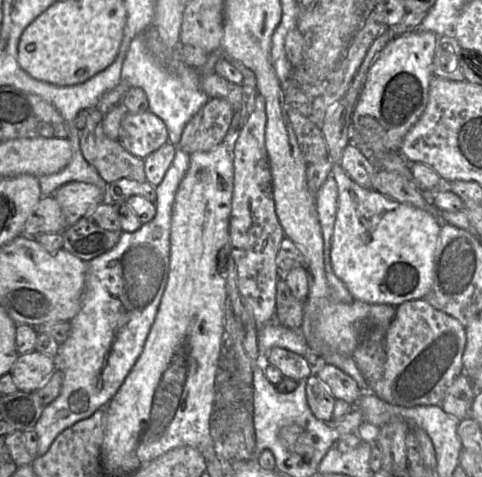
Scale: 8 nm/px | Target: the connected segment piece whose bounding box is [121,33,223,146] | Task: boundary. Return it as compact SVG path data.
M144 33L137 34L130 43L121 70L121 81L129 87L139 87L148 98L149 111L158 116L166 125L168 142L178 145L182 132L190 119L207 103L209 96L201 87L203 75L215 72L214 67L223 55L211 53L201 68L193 68L175 59L169 69L162 67L147 47Z

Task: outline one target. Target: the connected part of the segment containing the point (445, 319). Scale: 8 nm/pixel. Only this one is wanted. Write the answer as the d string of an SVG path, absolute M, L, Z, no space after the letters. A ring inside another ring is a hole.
M425 299L403 302L396 306L386 331L382 377L368 387L368 392L391 405L405 408L441 406L448 388L463 373L465 345L465 327L456 318L435 309Z

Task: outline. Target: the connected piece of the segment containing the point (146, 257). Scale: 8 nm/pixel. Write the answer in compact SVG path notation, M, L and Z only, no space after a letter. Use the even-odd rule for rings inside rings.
M177 147L176 154L174 159L166 171L163 180L161 183L156 186L156 194L157 198L155 200L156 205L156 214L154 218L142 224L141 227L134 231L134 232L125 232L123 231L119 241L116 245L111 248L110 250L106 251L105 253L91 259L90 261L86 262L86 282L84 287L84 292L82 295L81 306L78 313L69 321L71 325L71 330L68 338L59 345L58 352L55 359L55 369L58 369L63 374L63 383L61 387L60 394L58 397L52 401L50 404L45 406L43 409L38 421L34 426L34 430L38 436L38 449L37 455L45 454L49 447L51 446L52 442L55 438L66 428L72 426L76 422L86 419L91 416L97 409L99 409L104 404L107 404L110 399L116 394L120 386L123 384L125 378L131 371L132 367L134 366L135 362L137 361L139 355L141 354L151 326L155 320L162 295L165 290L165 286L168 279L168 271L169 271L169 255L170 255L170 231L171 231L171 218L172 218L172 210L173 204L175 199L175 194L178 189L178 186L184 177L185 173L187 172L190 164L190 155L180 148Z

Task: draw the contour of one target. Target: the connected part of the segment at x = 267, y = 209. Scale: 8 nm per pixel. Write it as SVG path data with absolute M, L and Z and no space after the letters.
M258 94L248 121L233 140L233 197L229 241L237 271L237 286L243 300L250 306L259 329L275 318L276 285L280 271L276 256L285 237L275 211L270 161L265 146L265 99Z

